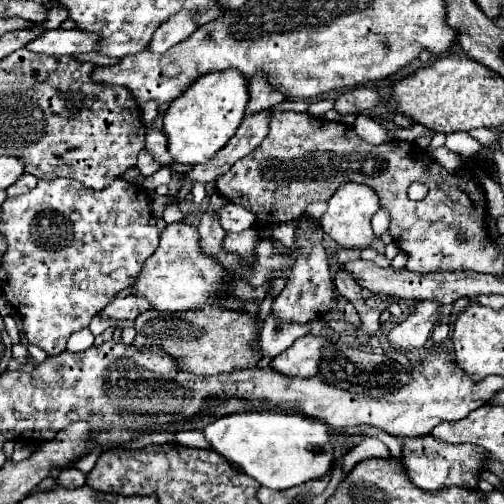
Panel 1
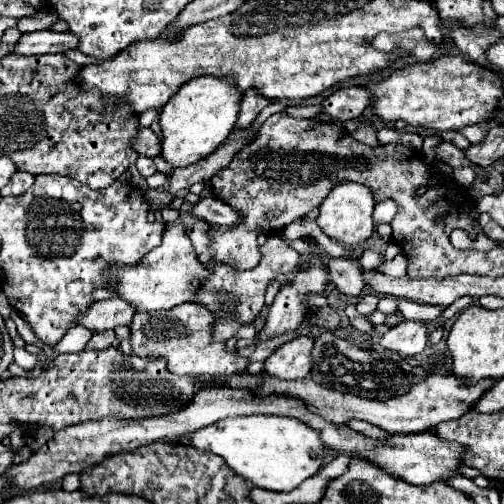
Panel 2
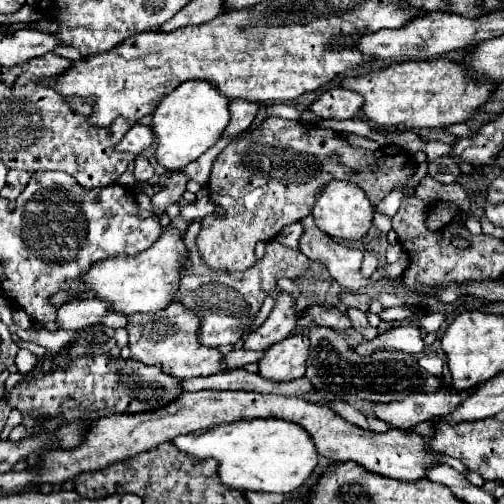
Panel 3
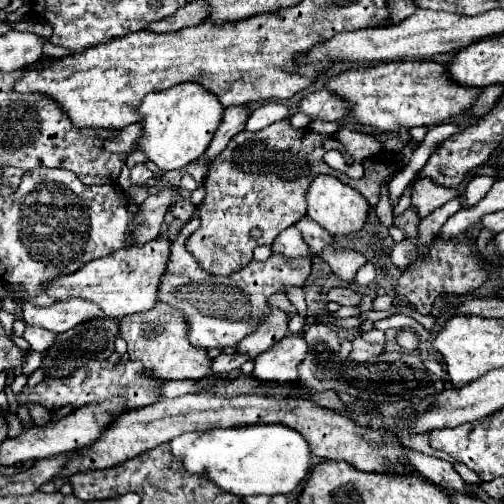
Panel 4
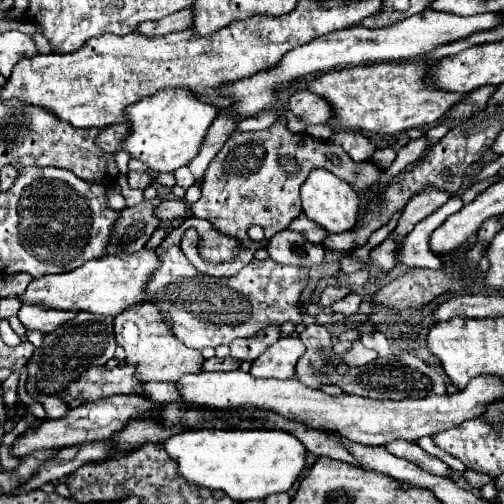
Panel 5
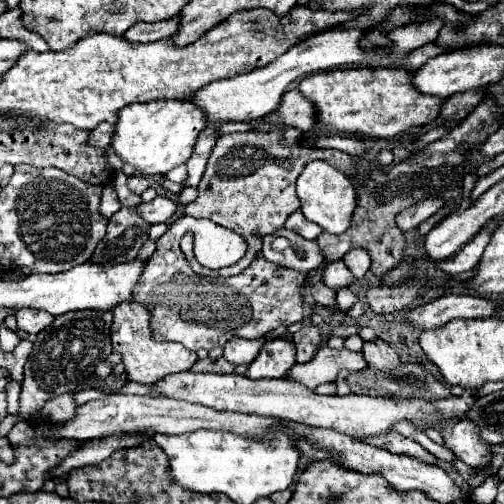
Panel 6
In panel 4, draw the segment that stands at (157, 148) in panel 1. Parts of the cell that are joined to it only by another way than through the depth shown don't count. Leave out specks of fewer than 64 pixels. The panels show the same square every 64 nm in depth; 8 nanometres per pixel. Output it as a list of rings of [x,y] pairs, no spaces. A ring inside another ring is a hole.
[[[130,124],[124,126],[122,130],[116,132],[114,138],[108,138],[104,142],[104,150],[108,152],[134,152],[132,144],[136,144],[136,136],[140,136],[140,124]]]

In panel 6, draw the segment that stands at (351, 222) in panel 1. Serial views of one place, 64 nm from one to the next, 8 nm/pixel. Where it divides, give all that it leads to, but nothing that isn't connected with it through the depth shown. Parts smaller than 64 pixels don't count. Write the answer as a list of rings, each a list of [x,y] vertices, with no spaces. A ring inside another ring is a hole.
[[[324,160],[308,162],[296,180],[296,194],[298,194],[300,204],[302,204],[300,206],[302,214],[310,222],[318,224],[322,230],[326,230],[330,234],[340,234],[350,226],[350,218],[352,218],[352,212],[356,208],[354,186],[348,180],[348,176],[344,172],[340,172],[338,168],[334,168],[332,164],[328,164]]]

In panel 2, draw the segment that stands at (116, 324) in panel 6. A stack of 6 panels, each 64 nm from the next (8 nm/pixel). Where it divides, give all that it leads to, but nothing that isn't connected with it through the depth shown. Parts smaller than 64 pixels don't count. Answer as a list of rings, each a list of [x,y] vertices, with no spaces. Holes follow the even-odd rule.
[[[186,302],[168,312],[136,312],[130,324],[132,352],[140,358],[164,358],[168,372],[176,376],[230,376],[242,372],[248,360],[236,360],[236,352],[226,352],[224,342],[210,338],[212,314],[198,304]]]

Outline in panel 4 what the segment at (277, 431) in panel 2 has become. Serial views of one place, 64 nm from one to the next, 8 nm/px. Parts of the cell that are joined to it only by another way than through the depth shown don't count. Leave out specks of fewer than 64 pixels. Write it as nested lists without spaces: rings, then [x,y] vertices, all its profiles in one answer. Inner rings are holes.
[[[256,424],[242,428],[214,428],[208,432],[180,434],[168,442],[188,474],[206,476],[224,492],[238,498],[292,492],[310,468],[310,448],[302,436],[282,424]]]

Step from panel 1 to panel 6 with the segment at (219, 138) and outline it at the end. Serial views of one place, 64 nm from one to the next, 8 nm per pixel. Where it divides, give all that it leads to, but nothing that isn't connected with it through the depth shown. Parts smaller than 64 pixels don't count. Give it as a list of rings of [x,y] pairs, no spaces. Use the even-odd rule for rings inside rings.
[[[164,98],[144,104],[128,104],[118,112],[110,148],[124,164],[134,166],[142,176],[164,176],[168,170],[188,160],[192,144],[204,126],[204,114],[194,104],[184,104],[182,100]]]

